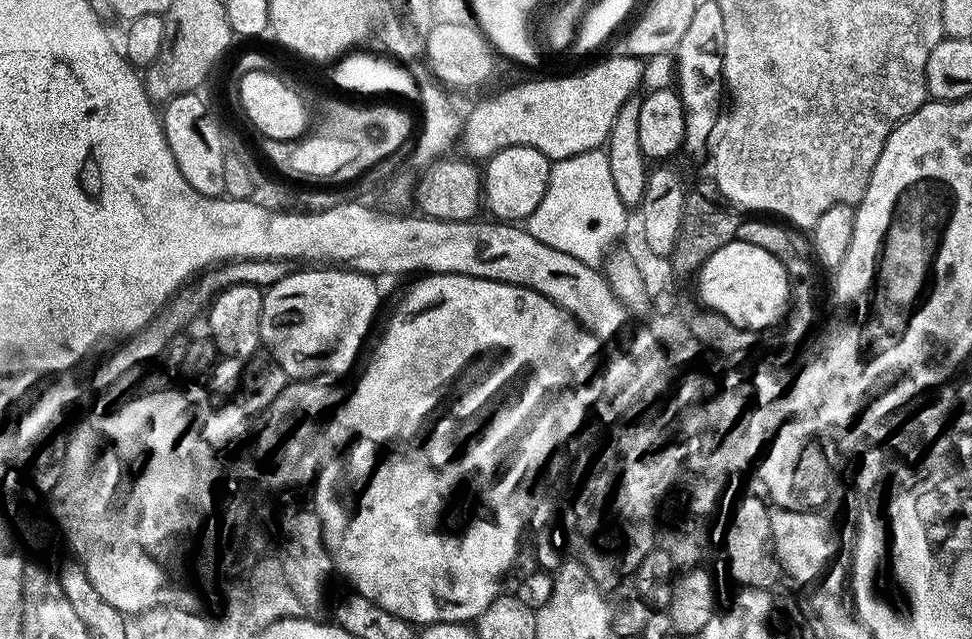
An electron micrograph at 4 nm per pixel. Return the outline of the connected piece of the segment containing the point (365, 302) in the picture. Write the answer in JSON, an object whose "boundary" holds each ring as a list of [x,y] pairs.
{"boundary":[[[312,266],[307,270],[301,270],[284,276],[280,282],[274,282],[264,292],[264,301],[262,302],[262,318],[260,319],[260,338],[263,347],[272,353],[272,356],[286,370],[289,378],[344,378],[348,371],[356,364],[356,359],[360,356],[360,351],[364,348],[364,343],[368,340],[368,335],[372,332],[372,323],[376,320],[376,315],[380,312],[380,288],[375,279],[366,272],[354,272],[345,270],[340,266]]]}

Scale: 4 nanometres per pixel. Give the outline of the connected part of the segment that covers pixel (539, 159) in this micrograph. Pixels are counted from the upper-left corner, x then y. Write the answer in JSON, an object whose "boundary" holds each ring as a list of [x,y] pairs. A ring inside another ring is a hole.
{"boundary":[[[506,147],[489,157],[482,172],[482,202],[489,215],[502,222],[520,222],[537,209],[549,184],[552,162],[548,156],[534,147]],[[520,152],[532,152],[532,156],[520,156]]]}

